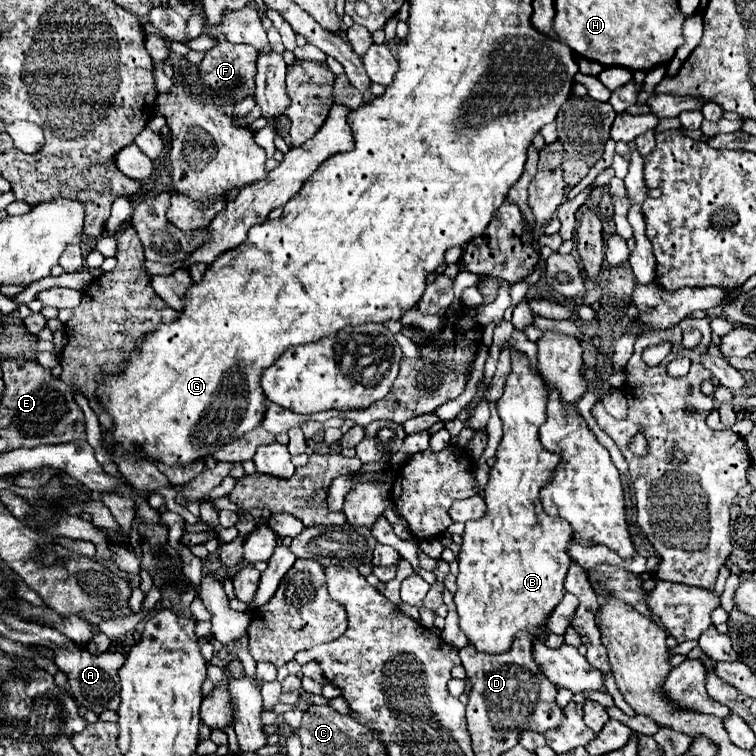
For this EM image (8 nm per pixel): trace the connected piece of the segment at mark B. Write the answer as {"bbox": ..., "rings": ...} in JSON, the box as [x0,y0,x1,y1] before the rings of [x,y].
{"bbox":[454,356,572,654],"rings":[[[512,356],[512,370],[504,382],[504,394],[496,402],[496,412],[502,420],[504,436],[500,446],[496,448],[496,464],[490,470],[488,484],[484,488],[484,502],[486,514],[476,520],[468,522],[464,528],[464,542],[458,554],[458,592],[454,594],[454,602],[460,616],[460,628],[468,636],[468,640],[476,646],[478,652],[500,654],[506,652],[512,644],[512,638],[520,630],[530,632],[544,632],[544,620],[552,614],[552,608],[560,604],[564,598],[564,578],[572,558],[568,556],[568,544],[572,542],[572,528],[564,524],[564,520],[552,520],[542,508],[540,490],[552,480],[554,470],[560,462],[560,454],[548,452],[540,444],[538,430],[546,420],[546,404],[548,404],[548,390],[538,374],[532,368],[526,356]]]}

